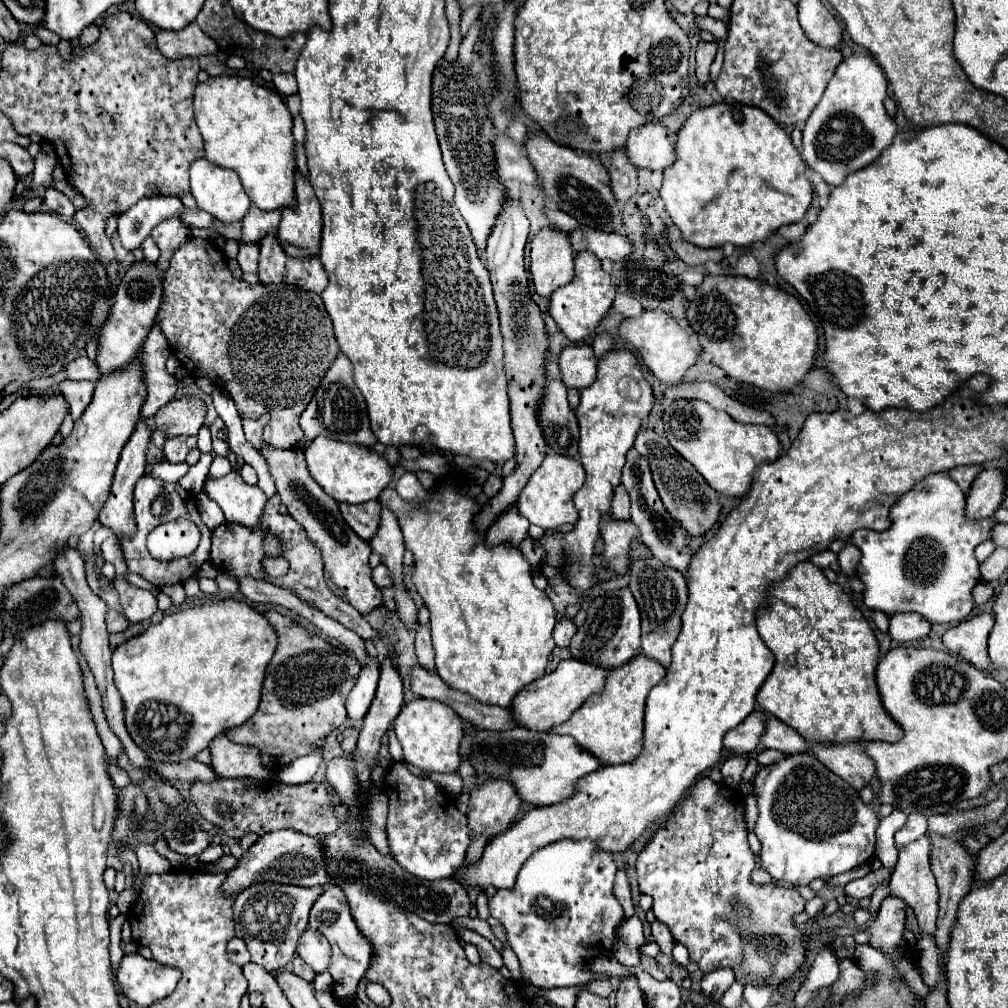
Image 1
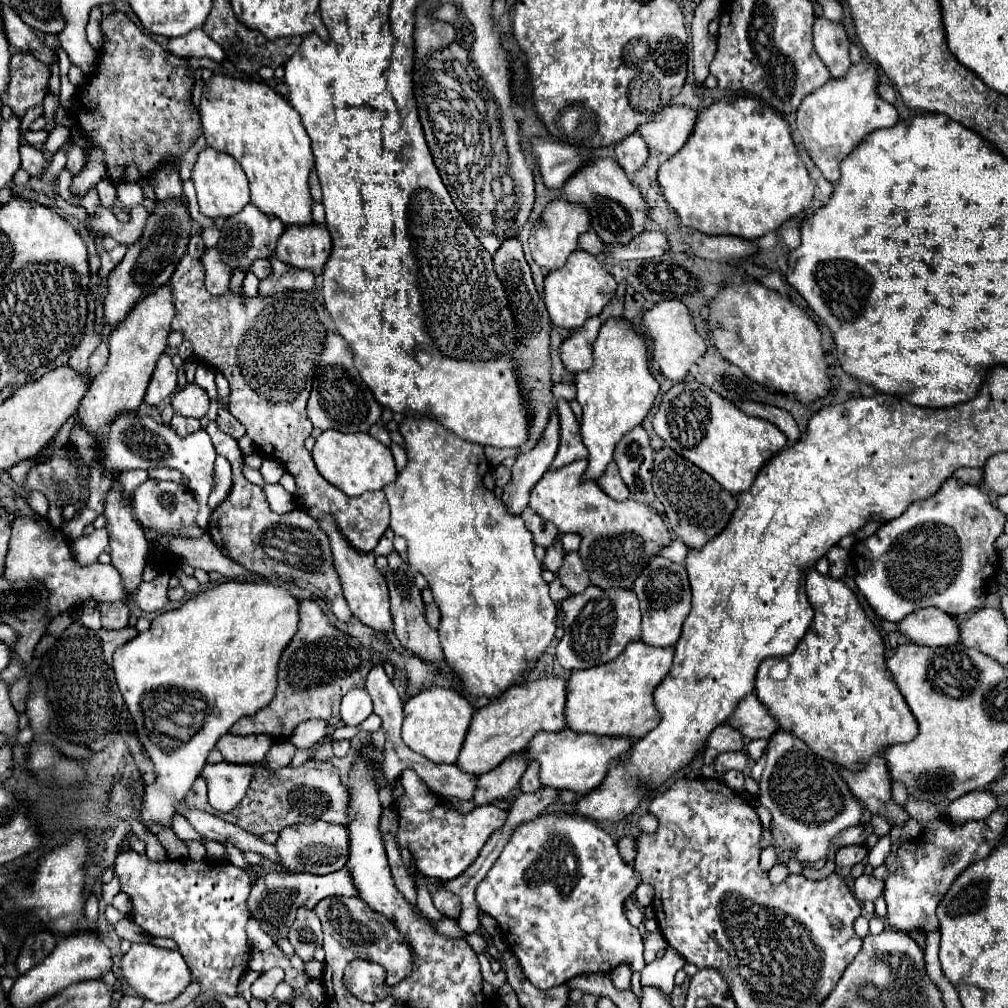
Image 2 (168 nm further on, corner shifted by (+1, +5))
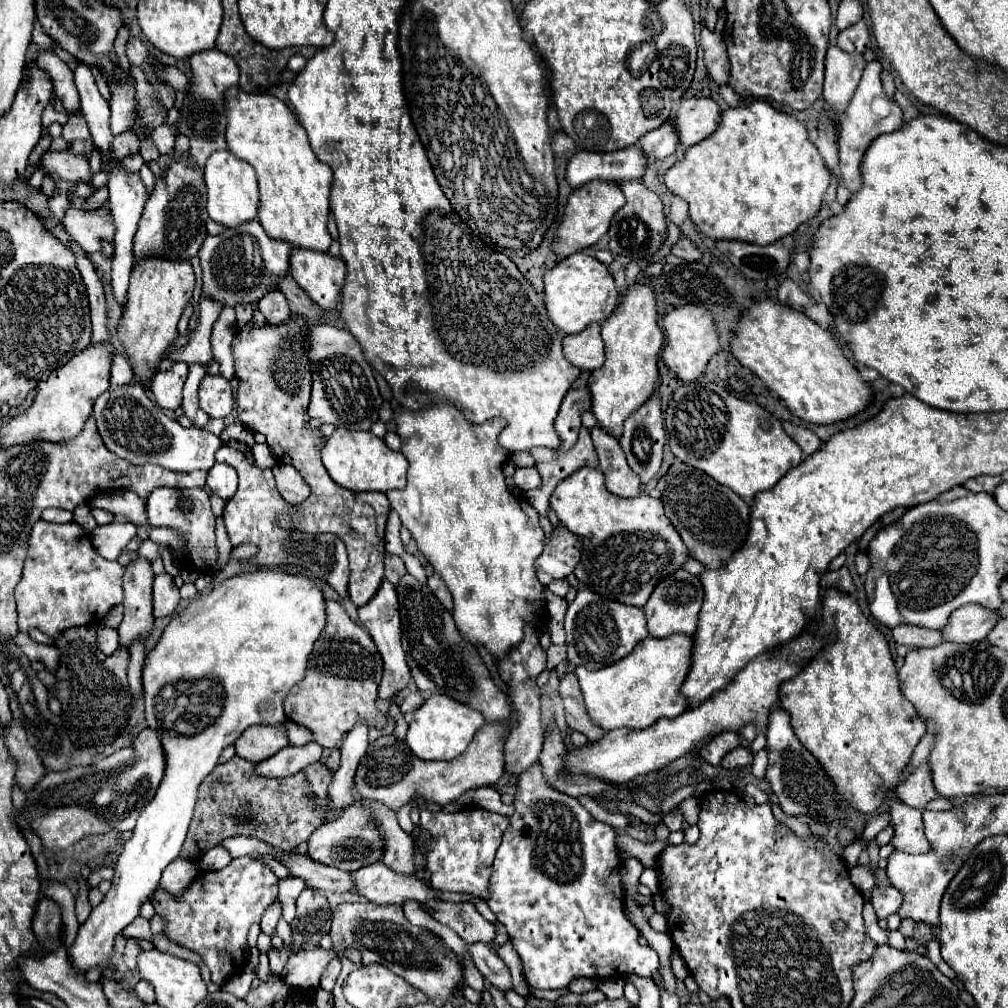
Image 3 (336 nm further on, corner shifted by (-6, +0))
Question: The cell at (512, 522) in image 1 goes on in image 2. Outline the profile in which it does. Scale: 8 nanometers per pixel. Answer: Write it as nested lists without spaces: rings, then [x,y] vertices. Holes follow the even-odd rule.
[[[553,406],[551,414],[549,414],[549,422],[547,422],[539,442],[531,450],[525,450],[521,456],[517,456],[517,462],[511,468],[513,480],[505,486],[503,504],[513,514],[523,512],[523,508],[529,502],[531,488],[547,472],[549,464],[553,462],[553,458],[557,454],[557,448],[559,448],[559,414],[557,414],[557,406]]]

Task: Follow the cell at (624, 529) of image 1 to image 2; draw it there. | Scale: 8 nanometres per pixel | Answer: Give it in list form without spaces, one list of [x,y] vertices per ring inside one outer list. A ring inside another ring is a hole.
[[[575,460],[559,470],[549,470],[543,474],[543,478],[535,484],[531,490],[529,506],[545,520],[552,522],[562,534],[575,533],[579,534],[581,546],[579,546],[579,556],[583,560],[585,570],[589,572],[591,584],[599,586],[603,590],[607,588],[633,588],[635,578],[643,572],[647,562],[657,556],[665,546],[671,544],[671,532],[667,530],[663,516],[657,514],[655,508],[641,504],[633,498],[627,498],[623,502],[615,502],[609,498],[593,480],[585,480],[583,474],[587,470],[587,460]]]

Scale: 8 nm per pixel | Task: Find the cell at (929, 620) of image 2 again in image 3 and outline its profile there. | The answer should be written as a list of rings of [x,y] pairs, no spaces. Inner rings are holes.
[[[964,605],[956,609],[946,627],[942,629],[944,641],[952,643],[976,643],[984,641],[1000,617],[980,605]]]

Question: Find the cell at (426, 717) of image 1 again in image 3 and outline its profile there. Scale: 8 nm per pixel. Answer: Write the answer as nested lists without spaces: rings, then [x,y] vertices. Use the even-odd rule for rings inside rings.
[[[430,695],[414,711],[414,719],[406,733],[406,743],[410,751],[414,751],[414,755],[424,761],[452,761],[458,755],[462,755],[462,751],[466,751],[474,733],[482,725],[484,725],[482,715],[472,707],[466,707],[464,703],[458,703],[448,695]]]

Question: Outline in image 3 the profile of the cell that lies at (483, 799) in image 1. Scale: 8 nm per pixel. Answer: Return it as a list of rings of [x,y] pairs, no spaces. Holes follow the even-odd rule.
[[[526,629],[524,641],[518,647],[514,647],[510,651],[510,655],[496,665],[498,665],[498,673],[500,673],[502,681],[510,687],[512,707],[518,711],[518,725],[510,733],[510,737],[506,741],[506,749],[504,749],[506,773],[512,777],[518,777],[518,775],[522,775],[522,771],[526,771],[526,767],[530,767],[538,761],[538,755],[540,755],[542,743],[544,743],[544,727],[540,721],[540,689],[536,687],[536,677],[546,669],[546,653],[540,647],[536,631]]]

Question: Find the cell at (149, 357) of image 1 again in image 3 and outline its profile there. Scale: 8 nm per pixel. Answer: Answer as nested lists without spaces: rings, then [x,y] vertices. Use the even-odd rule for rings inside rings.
[[[174,363],[168,371],[156,371],[150,383],[152,395],[162,409],[178,409],[182,403],[182,387],[188,375],[186,363]]]

